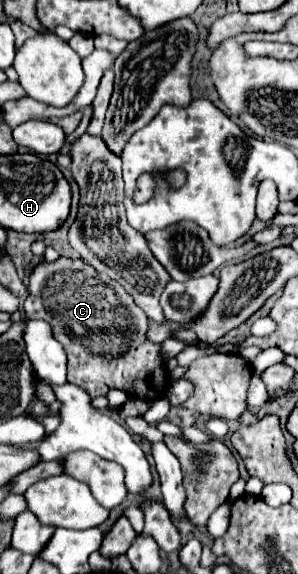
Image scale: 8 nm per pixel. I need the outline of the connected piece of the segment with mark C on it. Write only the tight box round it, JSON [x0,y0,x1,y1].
[24,257,170,401]

